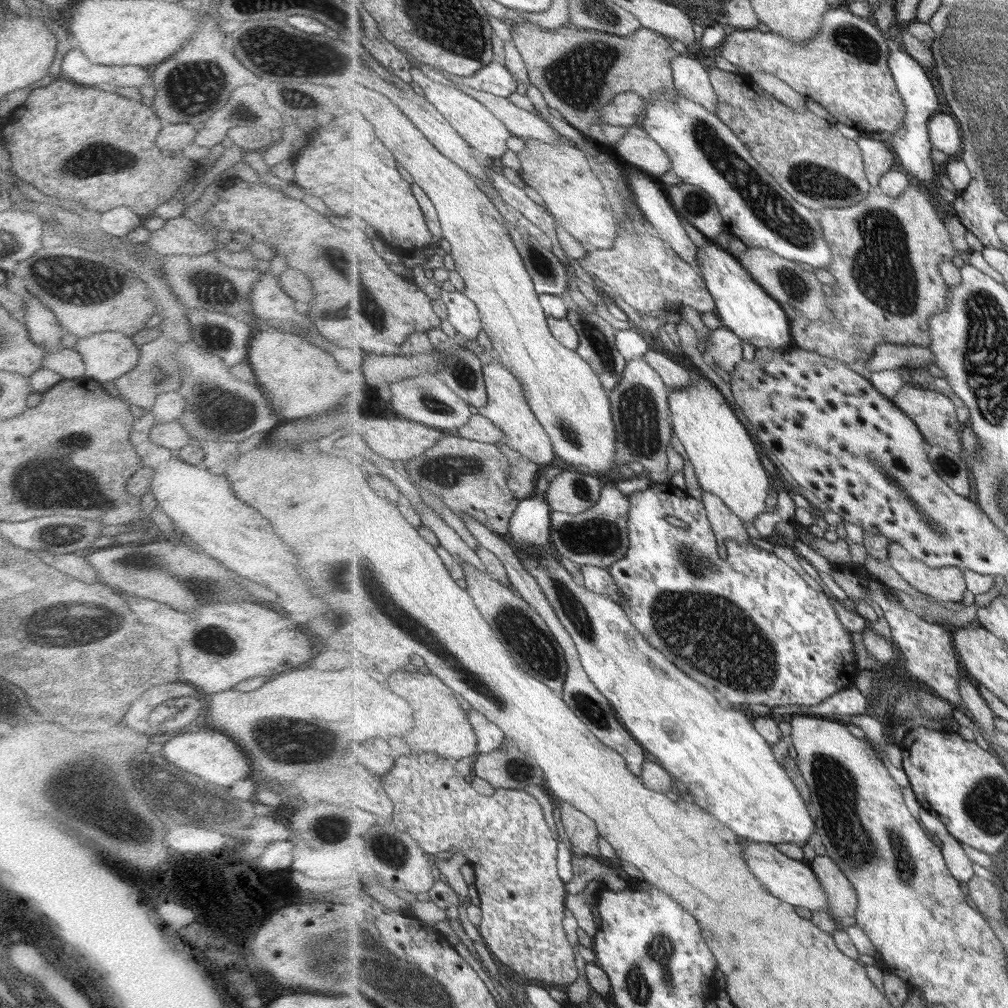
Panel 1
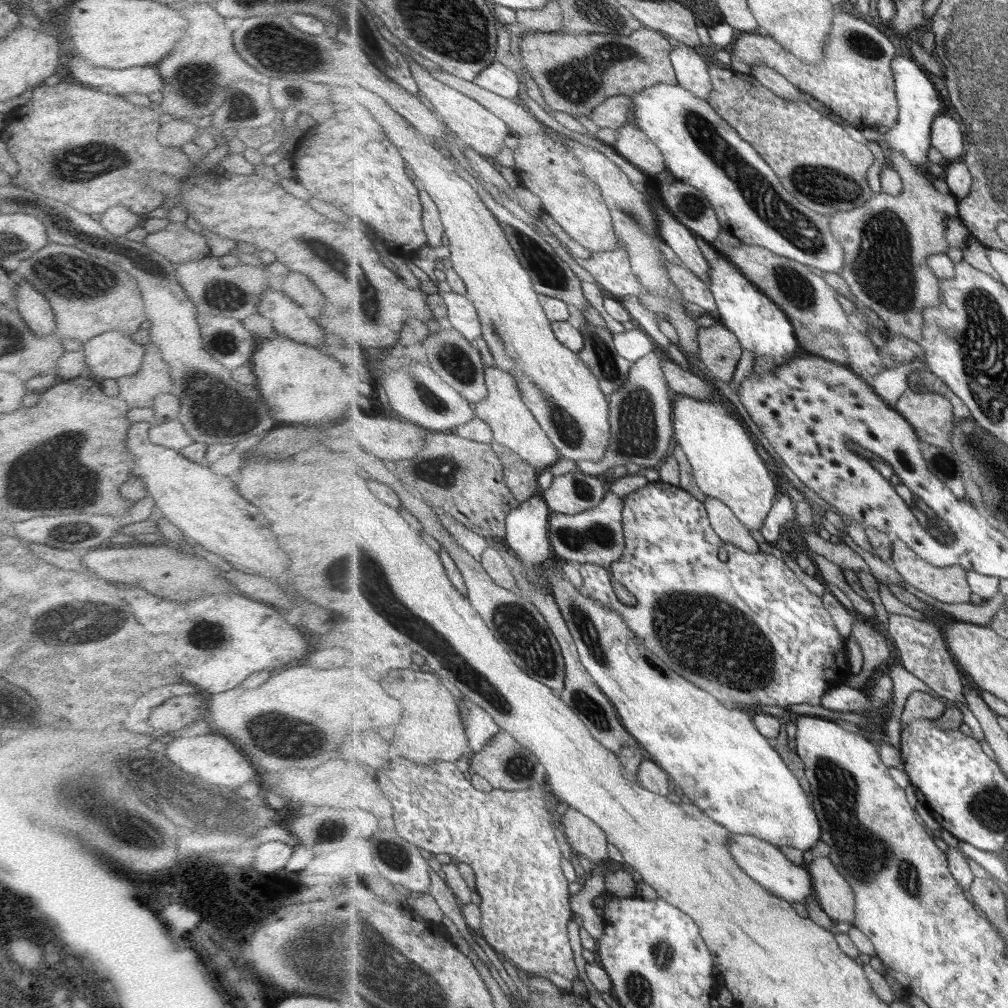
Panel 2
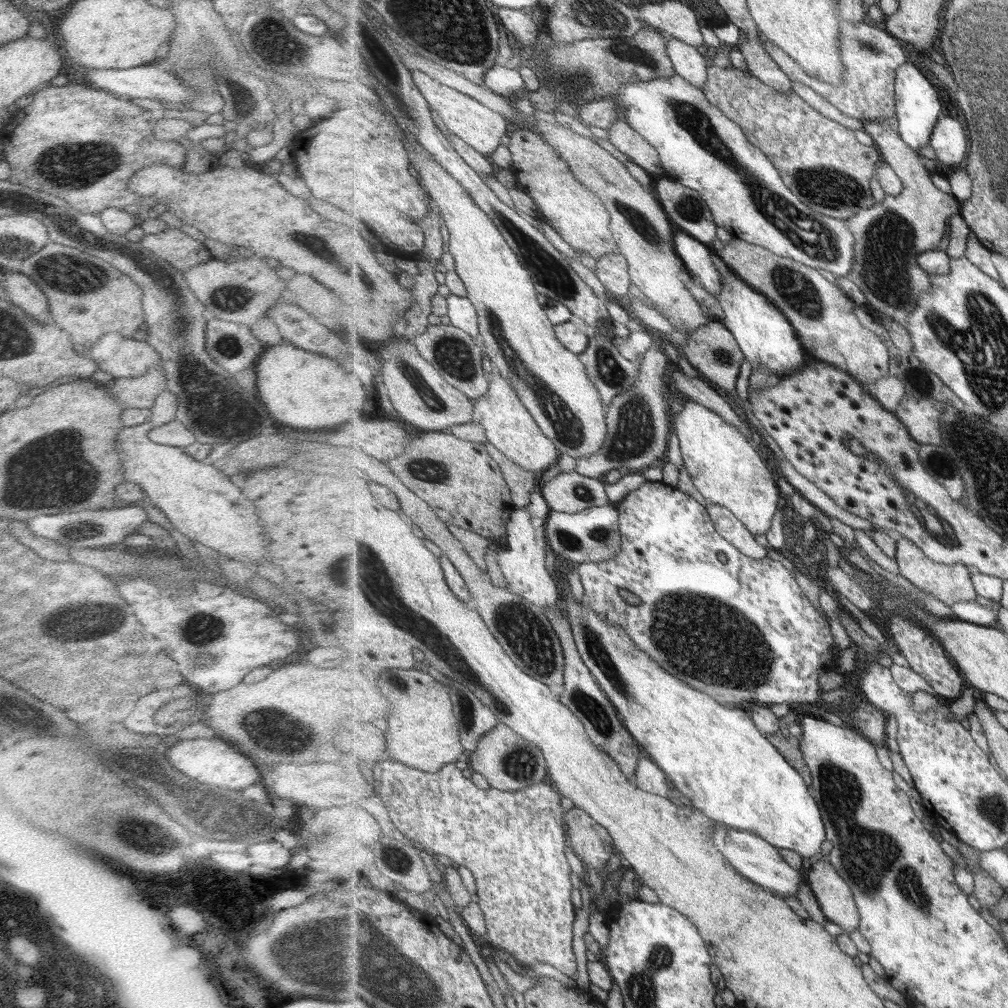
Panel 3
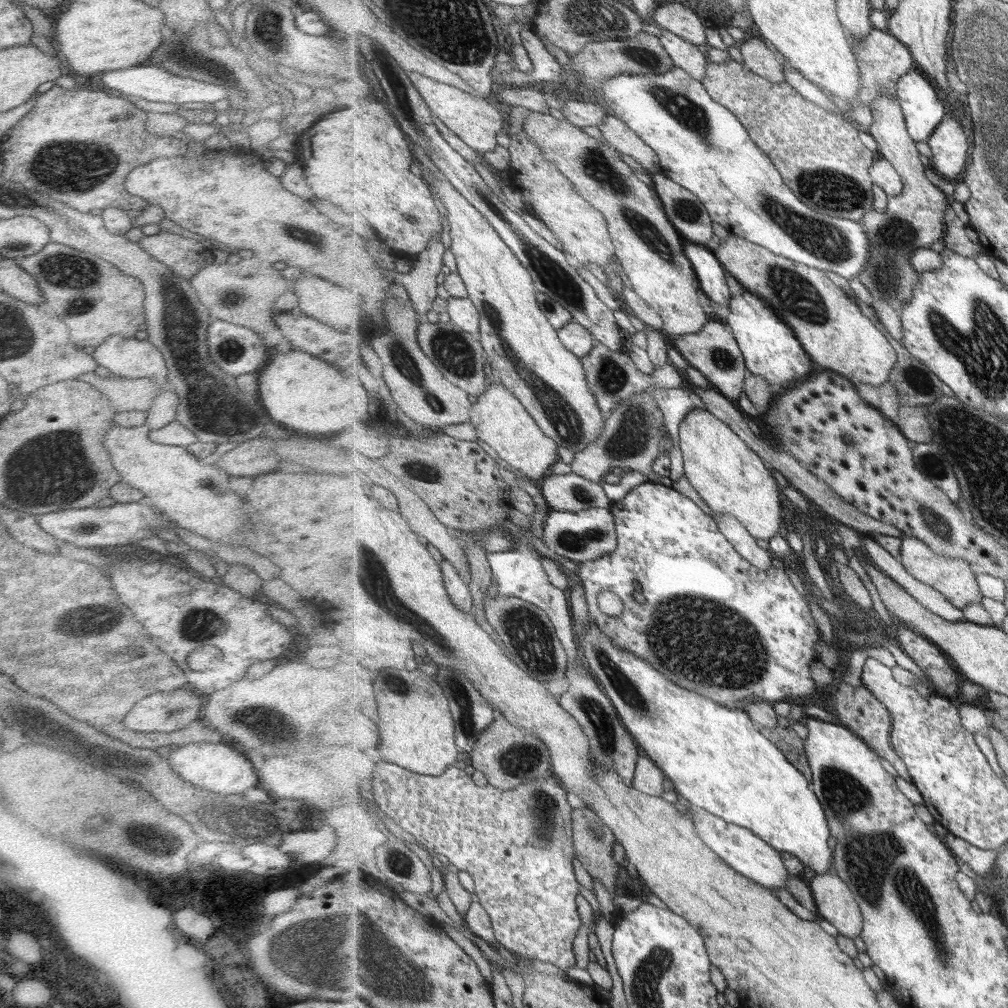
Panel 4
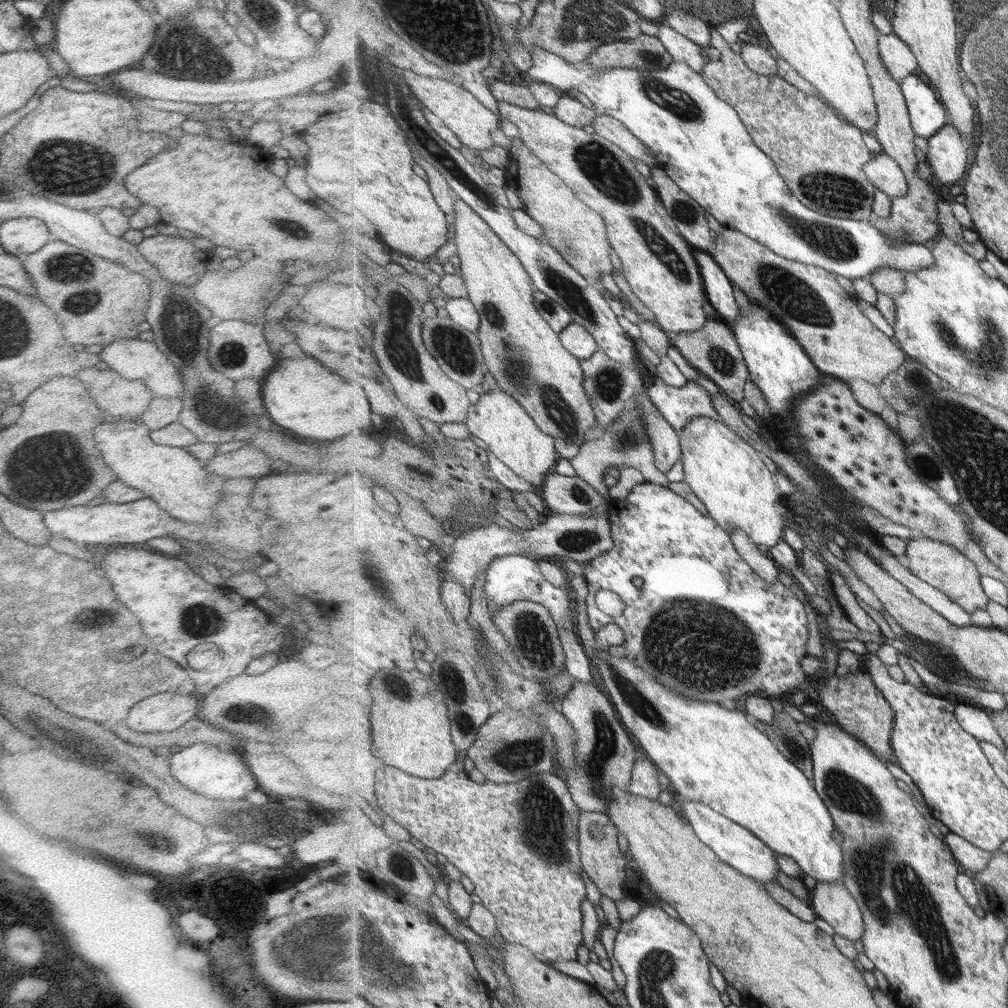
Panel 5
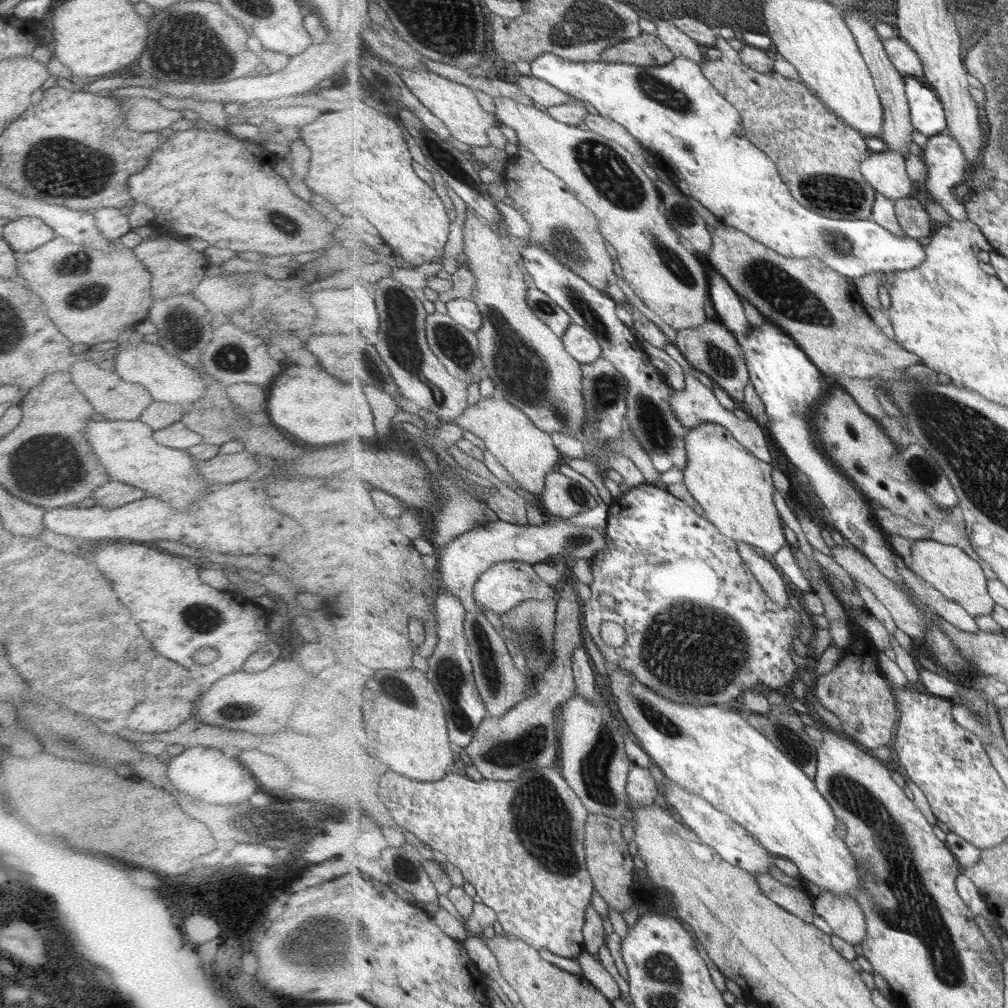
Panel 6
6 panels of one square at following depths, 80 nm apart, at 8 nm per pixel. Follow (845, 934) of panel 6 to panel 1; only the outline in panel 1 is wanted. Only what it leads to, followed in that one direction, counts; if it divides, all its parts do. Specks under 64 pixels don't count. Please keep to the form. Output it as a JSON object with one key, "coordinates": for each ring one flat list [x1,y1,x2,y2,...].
{"coordinates":[[828,854,817,855,809,864,824,884,831,906,831,914,841,918,856,916,860,907,860,896,848,876]]}

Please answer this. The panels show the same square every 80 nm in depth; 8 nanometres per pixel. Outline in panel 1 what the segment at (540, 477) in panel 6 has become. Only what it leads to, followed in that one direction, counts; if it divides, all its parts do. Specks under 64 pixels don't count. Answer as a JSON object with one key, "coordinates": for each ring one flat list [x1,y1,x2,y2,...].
{"coordinates":[[499,358,492,359,488,365,484,366,484,379,488,391,488,403,485,408,476,411,499,425,501,430,504,430,506,434,504,436,505,444,529,457,534,463,550,465,556,452,550,434,544,429,544,426,536,417,536,413,529,406,523,388,524,384,521,384,519,378]]}

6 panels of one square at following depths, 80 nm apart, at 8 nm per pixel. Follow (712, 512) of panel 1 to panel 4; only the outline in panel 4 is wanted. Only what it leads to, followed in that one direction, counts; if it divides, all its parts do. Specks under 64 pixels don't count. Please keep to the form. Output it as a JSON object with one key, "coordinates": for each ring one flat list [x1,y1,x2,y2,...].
{"coordinates":[[731,513,713,516,720,531,733,543,733,546,749,561,760,569,768,569,772,564,770,549,764,550,747,527]]}

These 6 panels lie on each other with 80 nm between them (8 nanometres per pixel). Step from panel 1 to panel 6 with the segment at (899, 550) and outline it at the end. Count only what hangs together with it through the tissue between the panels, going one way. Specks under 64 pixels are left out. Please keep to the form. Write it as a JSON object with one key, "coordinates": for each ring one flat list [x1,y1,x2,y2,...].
{"coordinates":[[925,539,914,541,912,553,913,564,911,564,910,569,931,583,943,596,963,606,969,615,975,618,993,614,996,602,990,596,987,576,985,576,983,568,979,566,979,562,970,558,961,548]]}

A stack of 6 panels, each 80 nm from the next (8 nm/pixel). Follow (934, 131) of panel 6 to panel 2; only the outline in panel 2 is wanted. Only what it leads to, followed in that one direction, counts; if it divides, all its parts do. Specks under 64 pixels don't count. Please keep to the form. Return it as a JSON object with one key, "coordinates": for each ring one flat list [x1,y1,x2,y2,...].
{"coordinates":[[903,54,893,59,892,69,896,77,897,100,900,104,900,116,896,127,886,131,885,141,889,142,889,147,901,151,904,156,915,166,920,166,924,172,927,172,925,165,929,161,929,150,932,147,932,128,933,122,939,116,937,112,941,110,943,102,937,94,935,84,931,78,923,72,923,67,914,59]]}

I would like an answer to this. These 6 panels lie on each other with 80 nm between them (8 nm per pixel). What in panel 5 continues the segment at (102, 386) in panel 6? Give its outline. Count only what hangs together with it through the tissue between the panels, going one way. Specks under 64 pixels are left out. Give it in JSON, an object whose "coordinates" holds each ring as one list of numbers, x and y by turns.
{"coordinates":[[84,368,74,377,83,383,87,393,108,418,140,416,154,397,142,380,127,380,111,369]]}

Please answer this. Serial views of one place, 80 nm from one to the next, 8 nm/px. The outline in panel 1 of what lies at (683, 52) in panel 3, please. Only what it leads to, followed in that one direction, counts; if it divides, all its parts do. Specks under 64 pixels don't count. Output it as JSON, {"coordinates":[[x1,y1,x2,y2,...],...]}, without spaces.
{"coordinates":[[689,49,673,59,672,69,678,94,705,106,707,111,717,116,719,99,710,80,710,71,696,59,695,49]]}

